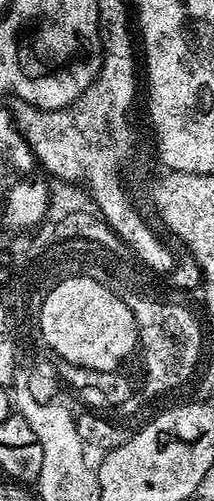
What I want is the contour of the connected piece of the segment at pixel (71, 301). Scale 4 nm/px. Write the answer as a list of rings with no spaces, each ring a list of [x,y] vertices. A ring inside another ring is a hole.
[[[79,277],[75,283],[60,285],[40,312],[38,327],[56,357],[94,371],[119,370],[120,364],[138,349],[136,320],[130,307],[90,278]]]

